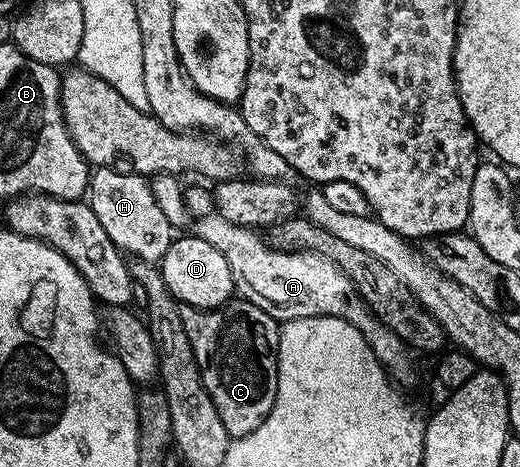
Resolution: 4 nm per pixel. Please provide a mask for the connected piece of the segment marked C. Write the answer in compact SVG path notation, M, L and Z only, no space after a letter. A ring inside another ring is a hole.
M232 299L218 309L198 309L192 305L180 304L179 310L181 323L185 323L185 335L189 335L189 343L201 366L203 386L213 399L213 407L217 407L217 415L228 438L244 437L246 433L252 433L269 416L275 402L279 374L277 354L280 322L265 315L261 307L253 307L253 303L242 299Z

